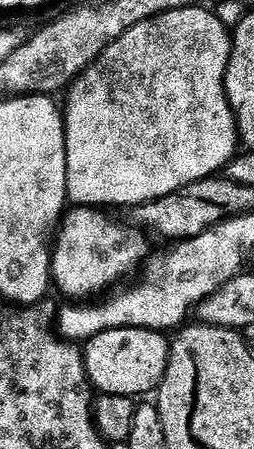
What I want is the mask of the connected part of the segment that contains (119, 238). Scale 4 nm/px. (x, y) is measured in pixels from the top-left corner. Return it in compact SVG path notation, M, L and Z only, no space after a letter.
M74 206L65 211L50 255L50 272L56 290L67 294L67 299L94 300L113 291L121 278L134 269L135 273L152 253L151 239L143 231L106 214L92 206Z

